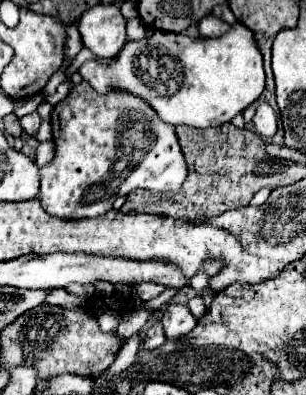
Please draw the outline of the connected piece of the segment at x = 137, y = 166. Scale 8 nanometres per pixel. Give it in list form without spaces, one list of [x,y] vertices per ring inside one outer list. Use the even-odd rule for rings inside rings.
[[[79,83],[53,107],[51,125],[55,157],[39,169],[39,201],[49,215],[63,219],[99,217],[111,209],[119,195],[133,189],[177,191],[187,177],[175,127],[163,123],[139,95],[119,89],[99,95],[89,85]]]

